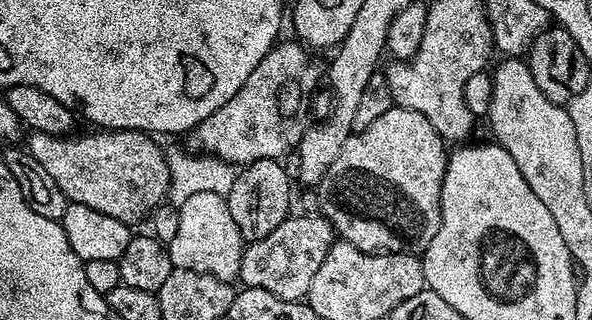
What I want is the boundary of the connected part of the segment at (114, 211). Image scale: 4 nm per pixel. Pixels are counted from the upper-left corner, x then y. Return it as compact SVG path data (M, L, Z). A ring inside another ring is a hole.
M122 129L119 131L92 131L85 137L77 135L56 136L29 132L26 148L42 167L58 183L58 187L64 192L64 196L71 203L82 203L82 207L94 207L94 211L102 211L102 215L110 215L114 219L124 221L128 226L135 226L135 221L140 221L149 216L165 198L168 197L168 184L170 183L170 171L165 150L155 145L153 138L147 133L139 133L136 129Z

